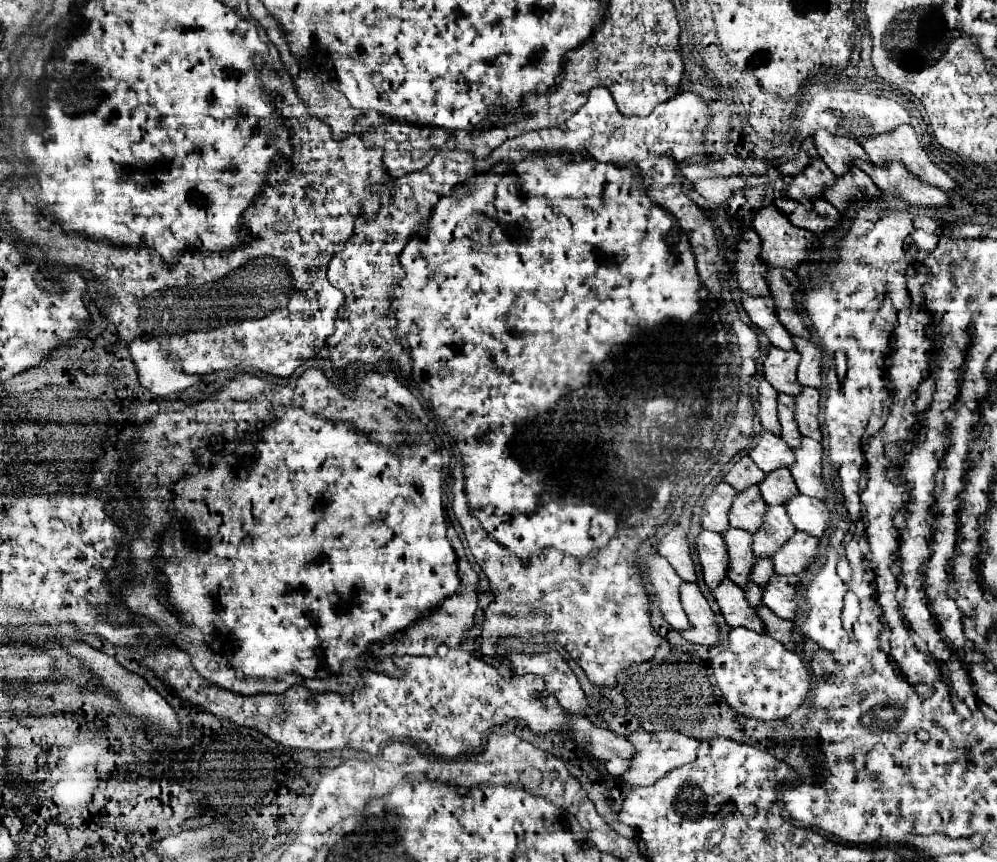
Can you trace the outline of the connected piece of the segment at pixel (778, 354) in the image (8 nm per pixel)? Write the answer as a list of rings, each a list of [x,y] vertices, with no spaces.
[[[769,347],[767,359],[763,363],[763,377],[779,391],[787,395],[799,395],[801,385],[795,377],[799,365],[797,351],[783,351],[779,347]]]

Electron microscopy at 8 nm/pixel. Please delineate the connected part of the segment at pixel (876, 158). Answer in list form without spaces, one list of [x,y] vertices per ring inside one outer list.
[[[899,125],[893,131],[867,137],[865,141],[861,141],[861,147],[871,157],[873,163],[881,163],[885,159],[899,157],[899,159],[903,159],[907,169],[911,173],[915,173],[917,177],[921,177],[923,181],[927,181],[943,191],[951,191],[957,187],[957,183],[943,169],[939,169],[927,157],[927,153],[921,149],[915,129],[911,125]]]

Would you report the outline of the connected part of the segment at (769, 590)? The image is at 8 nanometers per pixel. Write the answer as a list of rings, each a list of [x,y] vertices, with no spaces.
[[[773,573],[763,589],[763,599],[761,599],[763,605],[767,605],[781,619],[793,619],[797,615],[797,603],[795,603],[797,583],[799,583],[797,575]]]

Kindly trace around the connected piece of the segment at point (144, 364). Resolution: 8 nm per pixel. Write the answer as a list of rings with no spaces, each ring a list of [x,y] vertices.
[[[135,339],[127,345],[127,349],[131,361],[135,363],[141,385],[153,391],[155,395],[169,397],[199,381],[199,375],[183,373],[179,365],[159,349],[157,341]]]

